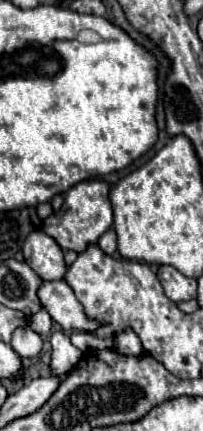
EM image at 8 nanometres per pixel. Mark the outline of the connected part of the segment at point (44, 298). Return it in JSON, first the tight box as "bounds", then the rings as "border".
{"bounds":[39,280,103,332],"border":[[[65,280],[43,282],[43,286],[39,288],[39,300],[63,330],[95,332],[103,326],[101,322],[85,314],[81,302],[77,300],[77,296]]]}

